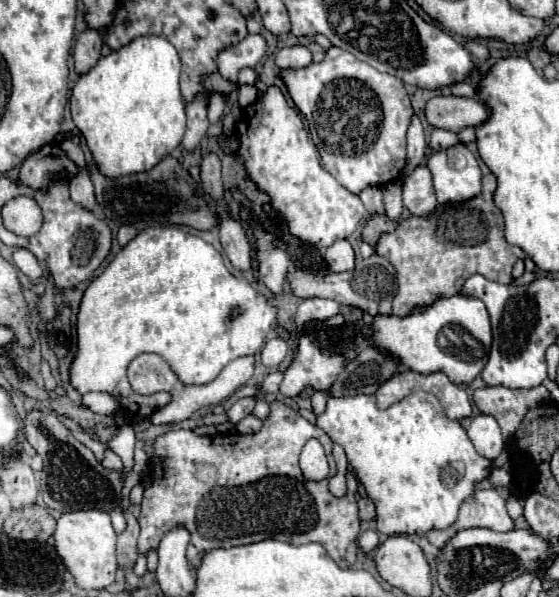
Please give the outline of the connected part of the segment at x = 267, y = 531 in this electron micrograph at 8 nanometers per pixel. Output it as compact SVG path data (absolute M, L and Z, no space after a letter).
M274 401L270 407L272 413L254 435L228 431L198 437L194 431L180 429L158 437L150 459L152 487L144 491L138 515L140 553L146 555L148 549L156 549L168 529L184 523L192 535L188 545L188 563L192 569L200 565L204 553L210 549L248 545L264 539L278 539L292 545L320 543L342 569L356 563L356 539L360 533L356 477L346 475L348 495L342 499L328 491L328 479L308 481L300 471L298 457L304 443L312 437L326 449L332 475L336 475L330 437L282 401Z

